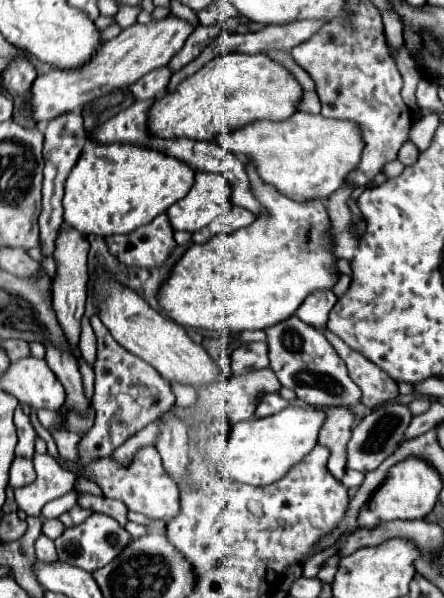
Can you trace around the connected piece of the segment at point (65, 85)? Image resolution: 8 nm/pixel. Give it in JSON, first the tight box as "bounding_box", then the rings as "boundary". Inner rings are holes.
{"bounding_box":[25,16,195,126],"boundary":[[[177,16],[153,20],[149,24],[133,24],[131,28],[123,30],[117,38],[103,42],[103,46],[99,46],[83,66],[71,70],[51,68],[47,74],[37,76],[31,86],[31,96],[25,102],[25,106],[29,106],[29,118],[43,126],[61,114],[85,108],[95,98],[131,86],[151,70],[167,66],[169,58],[181,50],[181,46],[193,30],[195,28],[189,22]]]}

